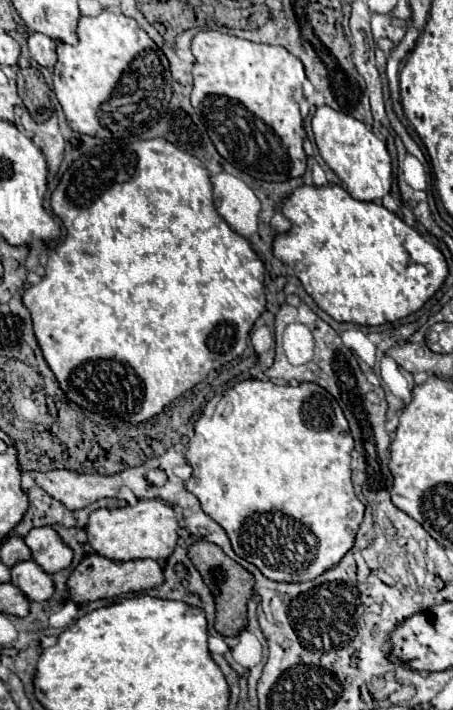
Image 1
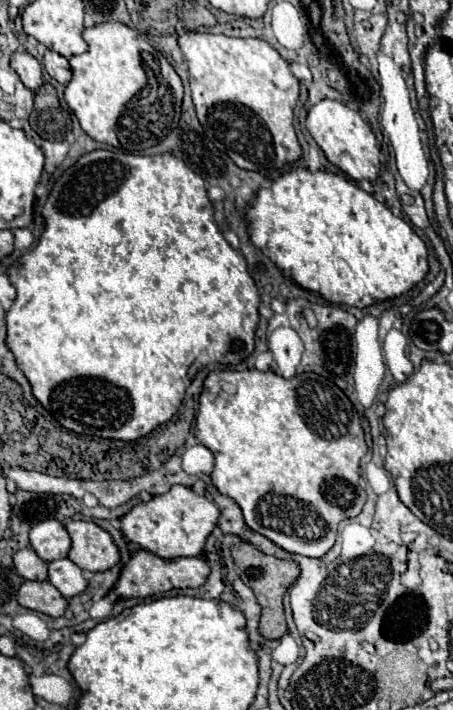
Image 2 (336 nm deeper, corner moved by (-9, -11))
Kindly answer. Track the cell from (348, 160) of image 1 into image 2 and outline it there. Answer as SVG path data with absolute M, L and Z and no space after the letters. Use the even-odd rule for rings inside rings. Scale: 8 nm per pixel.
M325 98L309 108L305 126L307 126L309 134L313 136L313 140L321 146L321 150L325 152L325 156L331 164L341 168L353 180L363 180L363 178L371 180L371 182L377 180L377 176L381 172L377 140L375 140L375 134L371 132L369 124L363 120L363 116L357 110L347 108L339 100Z

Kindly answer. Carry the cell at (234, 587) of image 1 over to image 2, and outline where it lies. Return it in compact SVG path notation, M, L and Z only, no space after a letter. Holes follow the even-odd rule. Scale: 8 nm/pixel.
M241 542L231 548L231 554L235 556L235 564L239 568L241 580L255 592L259 604L261 604L261 622L259 630L265 638L275 640L287 634L287 622L285 622L285 612L283 612L283 594L285 590L293 584L293 580L299 576L299 564L295 560L279 560L275 556L263 554L259 548L255 548L249 542Z

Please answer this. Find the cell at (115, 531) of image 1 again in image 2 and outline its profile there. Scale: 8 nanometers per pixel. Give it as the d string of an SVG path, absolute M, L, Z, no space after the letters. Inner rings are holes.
M173 486L167 494L153 496L149 502L137 504L131 512L121 518L123 536L129 542L139 544L143 550L155 552L163 558L179 556L201 556L207 536L213 532L219 520L219 508L205 496L195 494L187 486Z

